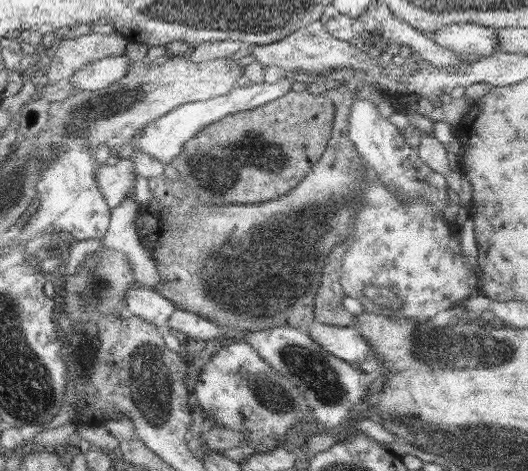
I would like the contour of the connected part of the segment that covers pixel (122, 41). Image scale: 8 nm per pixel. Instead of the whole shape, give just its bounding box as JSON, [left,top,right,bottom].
[48,31,129,82]

